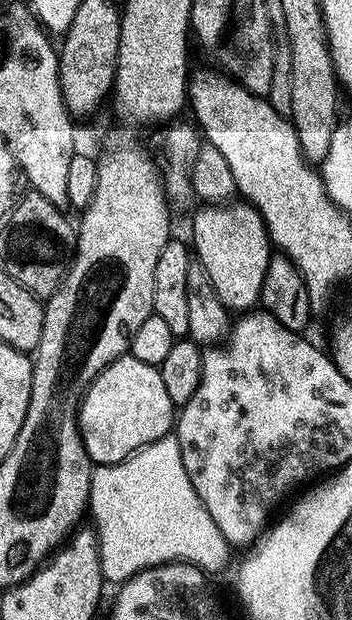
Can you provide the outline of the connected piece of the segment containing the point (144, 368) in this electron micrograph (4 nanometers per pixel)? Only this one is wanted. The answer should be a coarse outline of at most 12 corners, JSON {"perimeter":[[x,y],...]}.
{"perimeter":[[128,353],[83,394],[92,464],[120,463],[176,415],[159,368]]}

